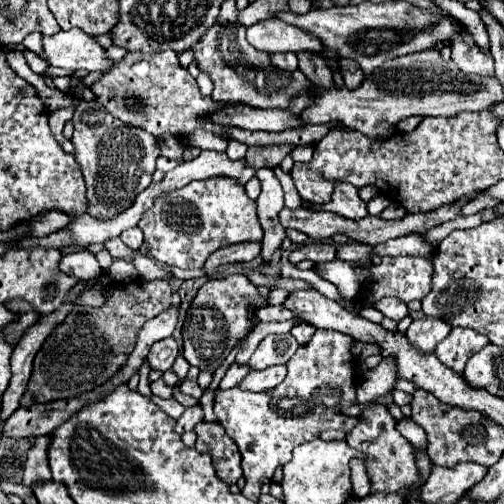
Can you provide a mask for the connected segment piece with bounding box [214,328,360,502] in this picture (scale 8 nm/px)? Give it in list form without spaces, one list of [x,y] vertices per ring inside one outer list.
[[[318,328],[306,344],[288,360],[286,380],[270,392],[246,392],[240,388],[218,390],[214,398],[214,414],[226,434],[238,444],[242,454],[242,470],[246,486],[242,494],[250,500],[260,498],[264,482],[272,480],[278,466],[284,466],[292,458],[294,446],[314,440],[324,430],[350,432],[360,418],[348,416],[344,410],[356,402],[358,374],[354,370],[356,358],[350,350],[354,344],[352,336],[342,332]]]

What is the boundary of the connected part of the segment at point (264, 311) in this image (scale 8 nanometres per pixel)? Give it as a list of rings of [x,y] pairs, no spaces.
[[[262,306],[256,310],[256,318],[260,322],[282,322],[282,320],[290,320],[294,318],[294,314],[290,310],[286,310],[284,306]]]

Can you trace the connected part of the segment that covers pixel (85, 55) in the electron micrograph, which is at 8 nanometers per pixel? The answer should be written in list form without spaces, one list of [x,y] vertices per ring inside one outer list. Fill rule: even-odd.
[[[72,28],[54,36],[42,36],[42,56],[48,64],[76,70],[108,72],[112,62],[104,56],[104,48],[86,32]]]

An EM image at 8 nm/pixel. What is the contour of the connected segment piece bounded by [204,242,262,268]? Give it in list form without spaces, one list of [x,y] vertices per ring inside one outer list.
[[[256,242],[232,244],[232,246],[226,246],[226,248],[220,248],[218,252],[214,252],[206,260],[204,268],[218,268],[222,264],[232,264],[232,262],[248,262],[248,260],[252,260],[260,254],[260,248],[262,248],[262,244],[256,244]]]

